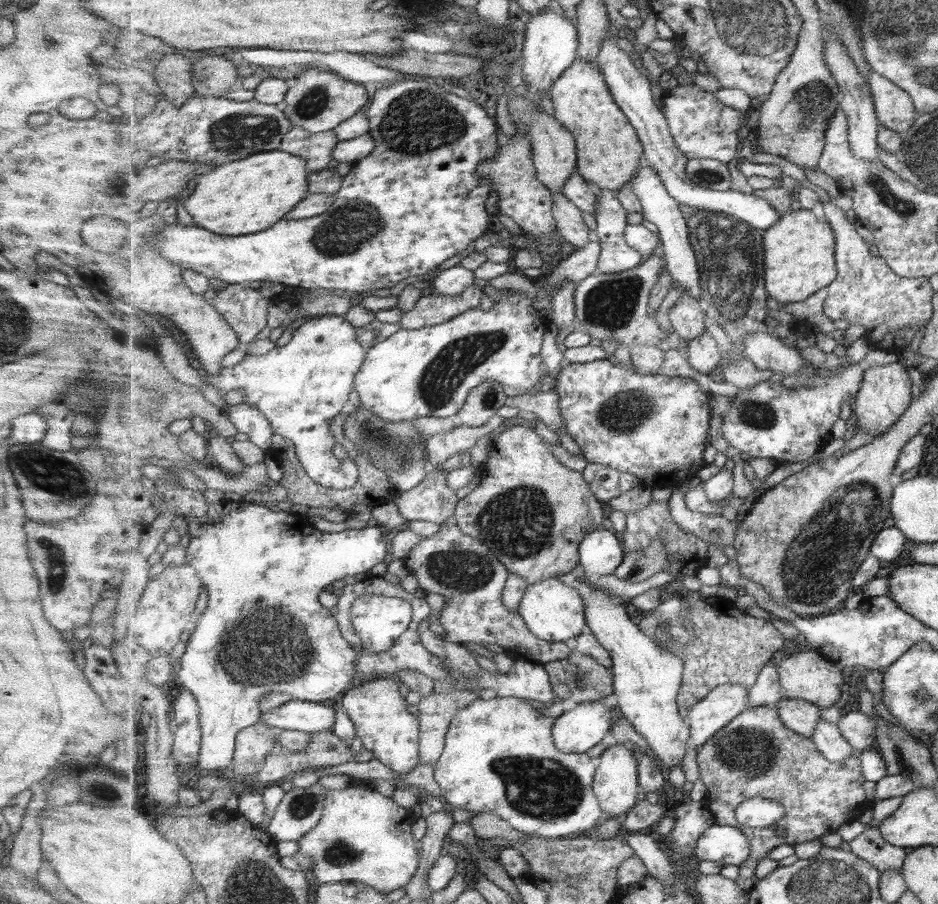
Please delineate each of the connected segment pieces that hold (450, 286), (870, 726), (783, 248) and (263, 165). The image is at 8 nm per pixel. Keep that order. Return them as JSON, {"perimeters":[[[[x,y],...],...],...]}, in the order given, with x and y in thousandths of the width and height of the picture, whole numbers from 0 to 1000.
{"perimeters":[[[[488,292],[469,300],[458,312],[458,321],[466,326],[487,327],[506,314],[506,306],[504,299]]],[[[907,787],[897,792],[893,803],[907,825],[918,832],[935,822],[935,801],[929,796],[929,792],[918,787]]],[[[865,232],[842,233],[813,258],[817,320],[830,336],[856,334],[892,308],[891,259],[882,243],[875,243]]],[[[302,166],[277,168],[265,175],[233,183],[226,189],[213,194],[210,206],[198,213],[199,219],[195,226],[199,236],[205,239],[205,248],[225,254],[229,259],[242,261],[274,259],[304,242],[314,228],[325,220],[329,212],[329,199],[330,189],[325,175]]]]}

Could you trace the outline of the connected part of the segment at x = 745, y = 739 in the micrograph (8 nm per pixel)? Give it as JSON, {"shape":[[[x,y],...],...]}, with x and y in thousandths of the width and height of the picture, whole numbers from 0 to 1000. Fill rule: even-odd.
{"shape":[[[801,781],[794,784],[779,796],[775,803],[771,803],[756,821],[752,821],[743,830],[742,837],[745,851],[747,851],[747,864],[752,867],[755,877],[749,883],[756,896],[762,902],[764,909],[769,914],[781,914],[791,918],[799,927],[802,936],[802,944],[799,951],[790,956],[789,968],[785,976],[805,969],[807,956],[820,947],[822,940],[835,936],[835,934],[852,934],[852,931],[862,931],[893,920],[894,916],[903,909],[917,907],[920,898],[931,894],[930,886],[924,883],[924,876],[920,872],[923,857],[919,851],[918,840],[914,835],[905,837],[904,843],[886,843],[872,829],[866,816],[850,812],[846,808],[835,799],[830,790],[830,783],[822,781]],[[811,881],[813,883],[826,885],[837,892],[838,899],[835,905],[818,916],[801,916],[791,913],[785,904],[785,896],[794,885]],[[835,916],[839,919],[837,925],[830,926],[828,917]]]}

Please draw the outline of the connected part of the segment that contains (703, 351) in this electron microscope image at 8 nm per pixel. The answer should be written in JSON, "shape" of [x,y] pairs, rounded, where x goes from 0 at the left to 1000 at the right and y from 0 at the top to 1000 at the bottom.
{"shape":[[[754,367],[733,379],[733,402],[747,414],[763,413],[770,396],[771,392],[764,376]]]}

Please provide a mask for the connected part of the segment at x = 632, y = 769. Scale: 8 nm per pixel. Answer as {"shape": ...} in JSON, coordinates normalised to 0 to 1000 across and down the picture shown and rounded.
{"shape":[[[666,823],[648,826],[641,835],[641,845],[633,863],[633,875],[646,905],[665,904],[681,887],[681,841]]]}

